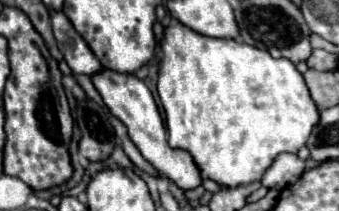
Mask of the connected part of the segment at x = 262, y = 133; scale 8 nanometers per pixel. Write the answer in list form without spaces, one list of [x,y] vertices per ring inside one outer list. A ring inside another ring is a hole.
[[[172,23],[164,31],[158,95],[166,113],[170,147],[188,151],[200,175],[222,187],[238,187],[260,181],[280,153],[298,153],[320,121],[320,111],[308,91],[308,85],[290,59],[274,59],[266,53],[266,49],[234,39],[206,37],[194,33],[182,23]]]

